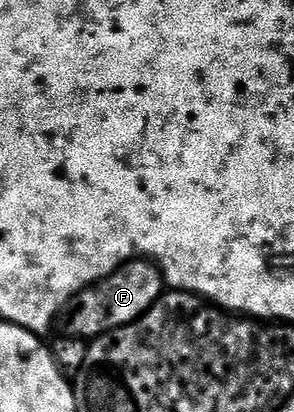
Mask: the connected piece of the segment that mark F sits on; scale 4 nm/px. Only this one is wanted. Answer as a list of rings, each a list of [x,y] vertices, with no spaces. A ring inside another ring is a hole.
[[[129,259],[127,263],[124,263],[114,273],[110,273],[95,287],[87,287],[85,291],[79,291],[60,311],[54,323],[55,330],[60,335],[69,335],[75,339],[94,340],[100,335],[110,333],[114,329],[122,329],[126,325],[138,321],[138,317],[146,314],[160,300],[161,295],[165,294],[165,291],[164,278],[160,276],[160,269],[155,263],[147,259]]]

